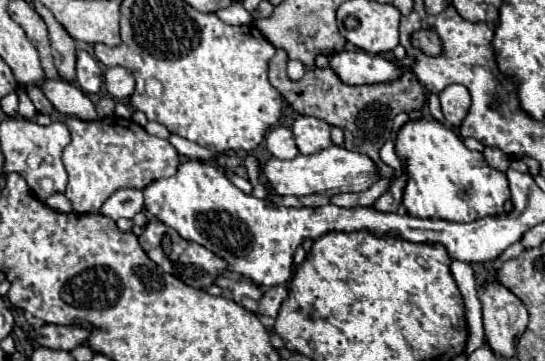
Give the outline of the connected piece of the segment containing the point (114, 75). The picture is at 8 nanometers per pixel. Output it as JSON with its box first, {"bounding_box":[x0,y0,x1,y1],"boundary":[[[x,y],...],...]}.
{"bounding_box":[105,67,135,117],"boundary":[[[111,67],[105,71],[105,87],[109,91],[109,95],[117,101],[117,115],[119,117],[129,117],[129,111],[125,107],[125,99],[133,95],[135,89],[135,79],[131,75],[131,71],[127,71],[125,67]]]}

